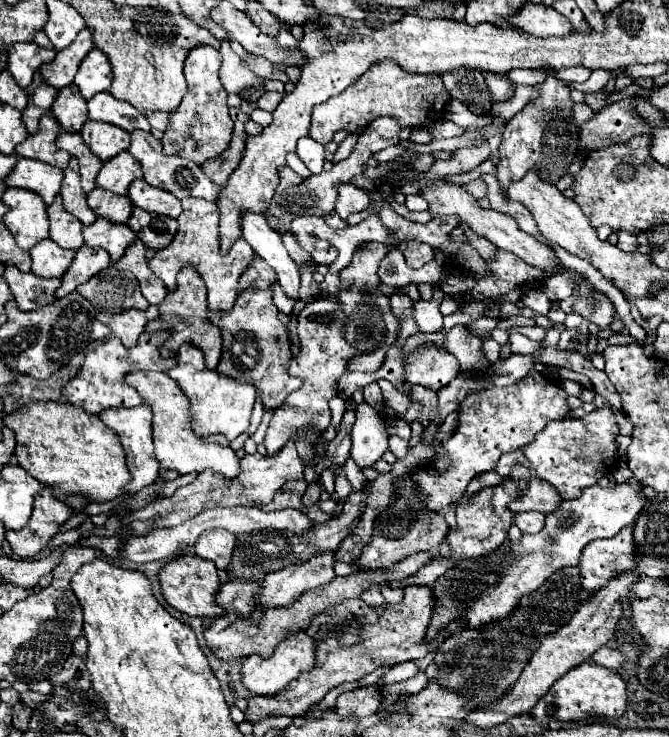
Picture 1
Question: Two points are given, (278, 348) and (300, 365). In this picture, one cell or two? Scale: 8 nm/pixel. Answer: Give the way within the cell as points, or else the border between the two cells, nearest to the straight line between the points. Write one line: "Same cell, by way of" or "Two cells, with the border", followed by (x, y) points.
Two cells, with the border (275, 410), (283, 405), (283, 401), (293, 391), (300, 389), (302, 385), (302, 381), (299, 378), (291, 377), (288, 372), (289, 363), (294, 357)

